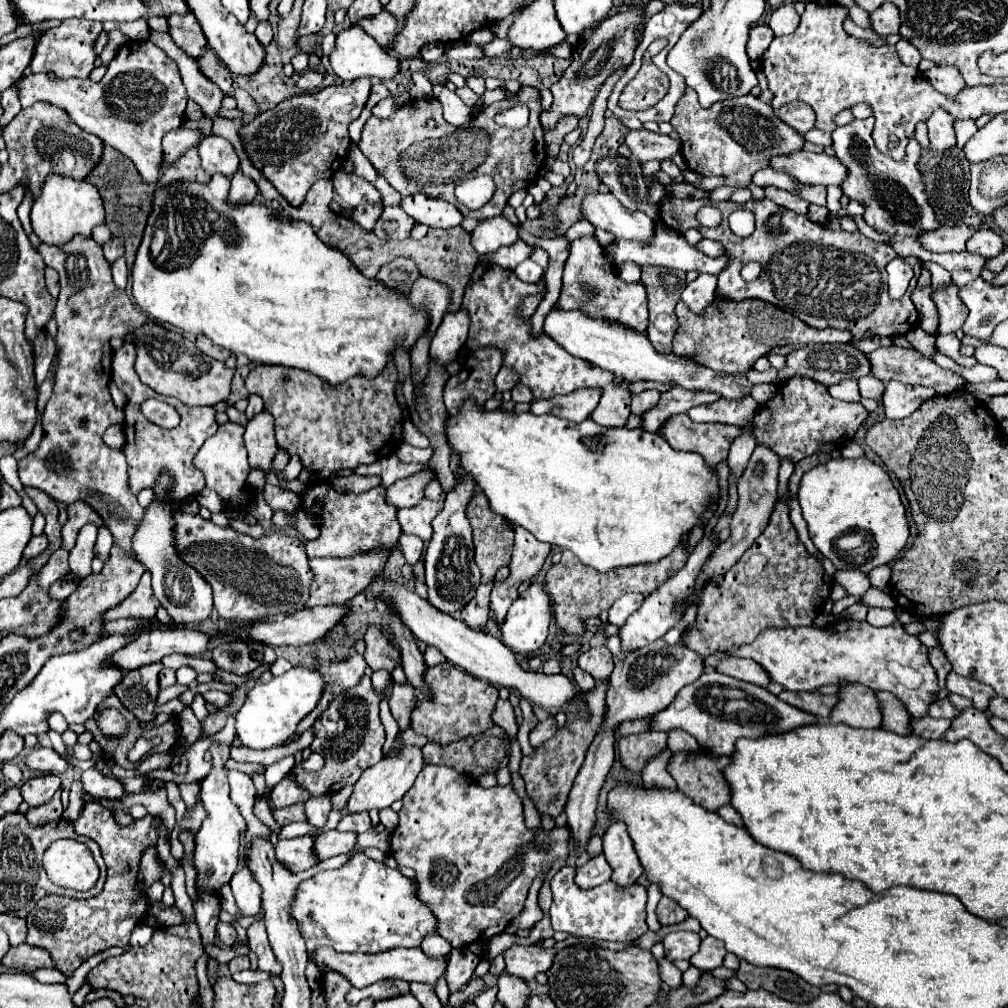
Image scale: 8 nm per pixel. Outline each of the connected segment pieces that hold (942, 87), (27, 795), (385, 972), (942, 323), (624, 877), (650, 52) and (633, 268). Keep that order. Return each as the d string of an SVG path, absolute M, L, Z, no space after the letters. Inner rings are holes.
M936 66L936 68L930 68L930 70L924 72L924 76L942 94L956 94L956 90L966 86L964 80L960 78L960 72L954 66Z
M38 776L22 784L22 798L30 806L42 806L52 800L56 790L60 788L60 778L58 776Z
M320 946L310 954L310 958L320 970L332 970L332 972L342 974L354 988L364 988L364 986L370 986L370 984L374 984L378 980L386 980L386 978L436 984L436 980L446 970L444 958L436 958L436 960L428 958L422 952L422 948L396 948L396 950L388 950L384 954L336 954L330 946Z
M950 284L946 290L934 292L932 298L938 306L938 334L956 332L964 324L964 318L968 316L966 306L958 298L956 286Z
M612 822L604 834L604 856L612 866L612 882L620 888L636 884L642 876L640 862L636 862L636 852L632 850L632 840L620 822Z
M664 38L654 40L648 50L644 52L642 68L638 74L628 82L628 86L622 90L618 104L626 110L646 110L654 106L664 94L668 92L668 78L666 74L652 62L652 58L666 46Z
M626 262L620 270L620 280L630 284L630 282L638 282L640 280L640 266L632 264L632 262Z

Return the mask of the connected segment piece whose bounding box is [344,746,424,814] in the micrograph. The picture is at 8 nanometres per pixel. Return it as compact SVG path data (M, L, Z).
M404 746L404 750L400 750L400 754L390 754L388 758L382 758L378 764L366 768L362 772L362 776L358 778L358 782L354 784L354 790L348 798L346 804L346 814L356 814L356 812L368 812L368 810L382 810L388 808L392 802L400 800L406 790L412 786L412 782L416 780L416 774L422 770L424 762L422 762L422 754L420 748L416 746Z

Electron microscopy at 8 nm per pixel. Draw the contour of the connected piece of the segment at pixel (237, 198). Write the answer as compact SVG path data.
M240 170L232 176L232 186L230 186L230 194L228 194L228 200L232 204L250 204L254 202L258 194L258 188L254 184L252 178L244 176Z

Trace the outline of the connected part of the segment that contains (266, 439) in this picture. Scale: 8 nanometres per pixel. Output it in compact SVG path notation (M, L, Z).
M260 412L252 422L246 424L244 444L248 450L248 462L252 470L262 470L268 474L272 470L274 456L278 452L276 438L274 438L274 424L268 412Z

